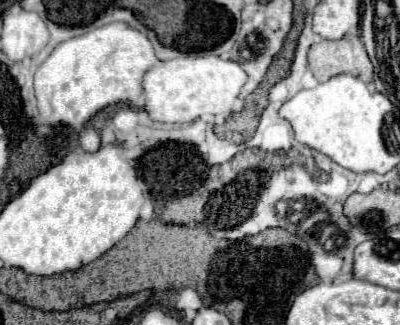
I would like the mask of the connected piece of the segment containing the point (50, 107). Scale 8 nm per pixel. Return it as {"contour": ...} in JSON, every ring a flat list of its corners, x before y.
{"contour":[[111,22,83,36,65,40,53,50,53,54,39,66,35,74,35,96,37,96,39,114,50,127,55,127,57,124,69,124,79,130,103,106,117,104,117,102,131,104,137,98,141,98,143,76,155,64,159,64,159,58,155,56,151,40,147,38,145,32,131,28,127,22]]}

